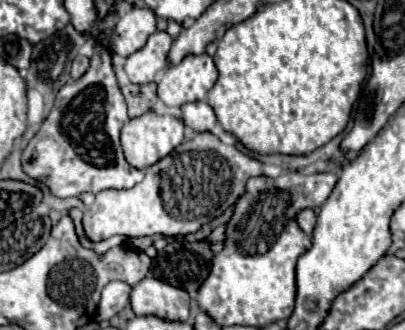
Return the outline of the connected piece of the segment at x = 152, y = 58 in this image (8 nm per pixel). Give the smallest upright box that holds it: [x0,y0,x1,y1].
[124,32,174,84]

